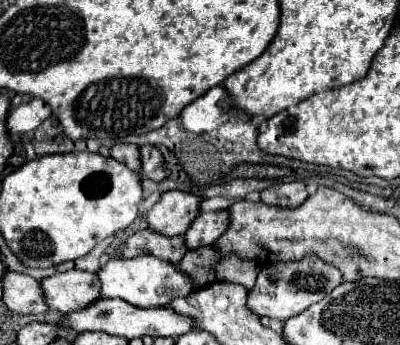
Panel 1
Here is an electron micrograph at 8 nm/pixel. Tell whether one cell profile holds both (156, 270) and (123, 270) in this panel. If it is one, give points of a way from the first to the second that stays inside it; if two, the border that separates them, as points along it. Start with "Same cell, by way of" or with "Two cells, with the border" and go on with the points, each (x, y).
Same cell, by way of (138, 269)

